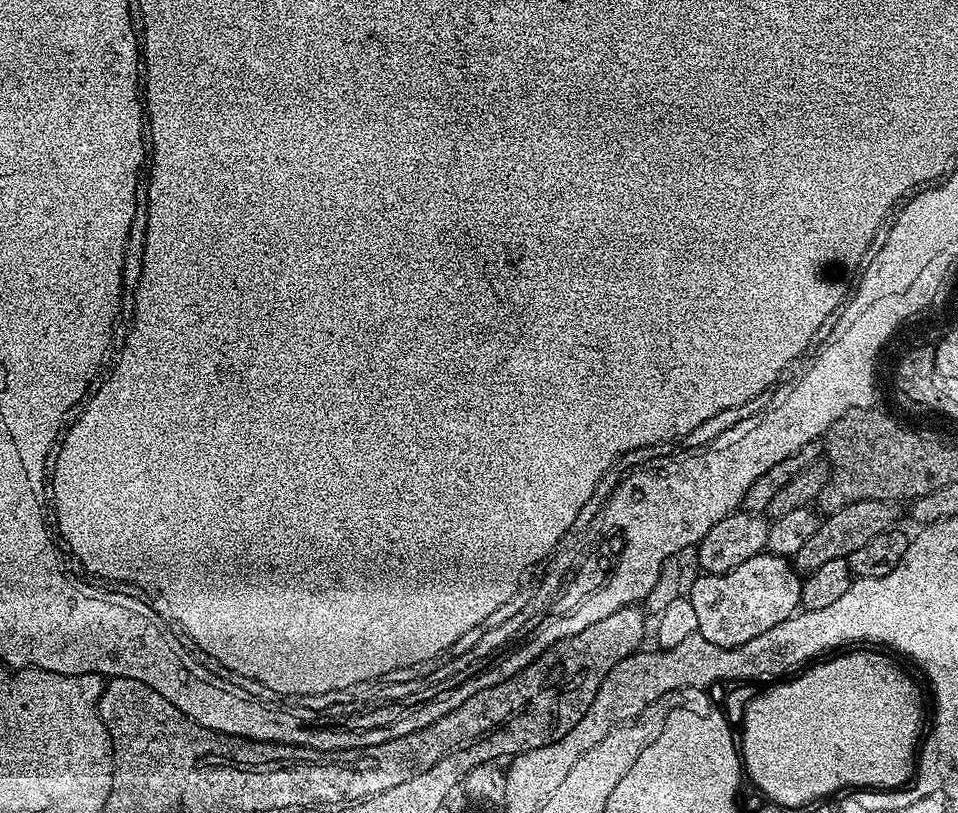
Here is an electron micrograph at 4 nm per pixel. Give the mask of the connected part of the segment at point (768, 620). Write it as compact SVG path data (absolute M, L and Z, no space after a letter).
M767 550L758 553L754 558L746 558L742 566L734 566L729 572L700 574L691 581L692 589L687 589L687 600L694 606L695 617L698 618L697 633L706 642L719 648L741 648L750 642L750 638L758 638L766 634L774 626L786 622L796 615L801 607L800 586L801 573L797 572L793 561L787 556L775 556Z

